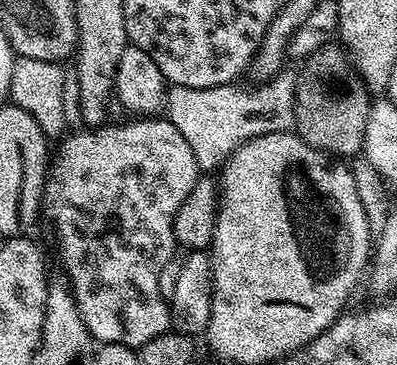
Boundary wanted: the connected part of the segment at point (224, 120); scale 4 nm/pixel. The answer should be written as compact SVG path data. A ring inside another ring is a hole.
M283 70L271 80L250 88L238 88L234 84L221 84L215 88L199 88L190 100L190 112L194 116L169 117L172 126L184 134L184 142L192 146L199 169L214 170L233 154L244 142L257 136L285 132L294 127L295 73Z

